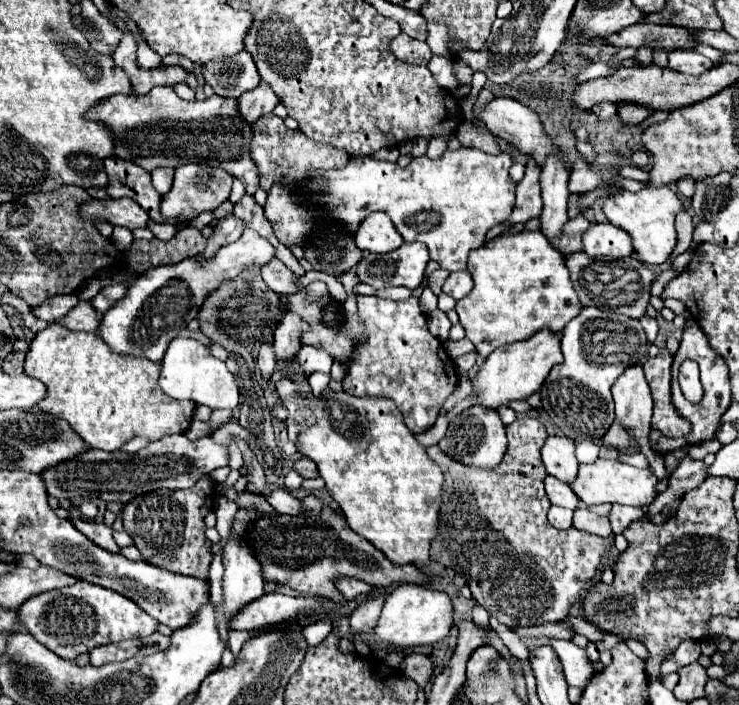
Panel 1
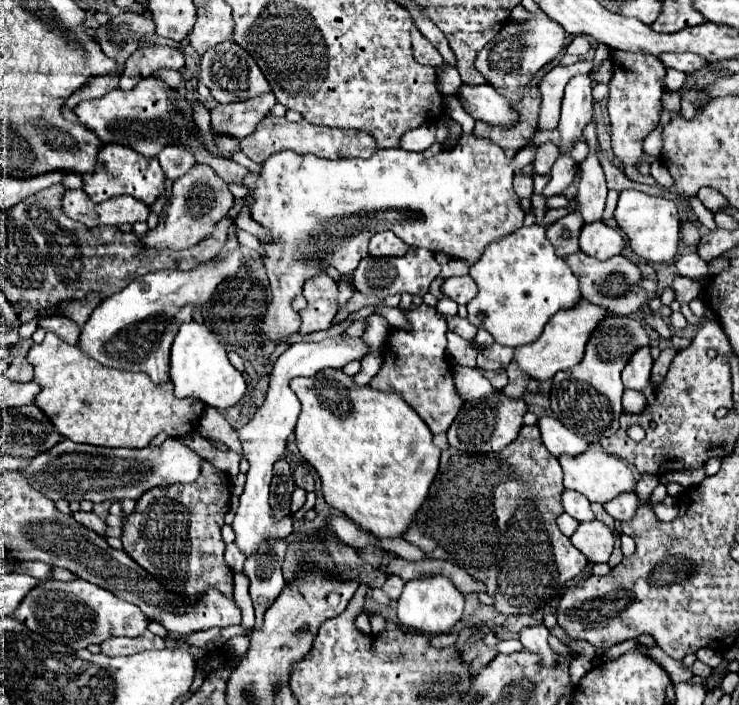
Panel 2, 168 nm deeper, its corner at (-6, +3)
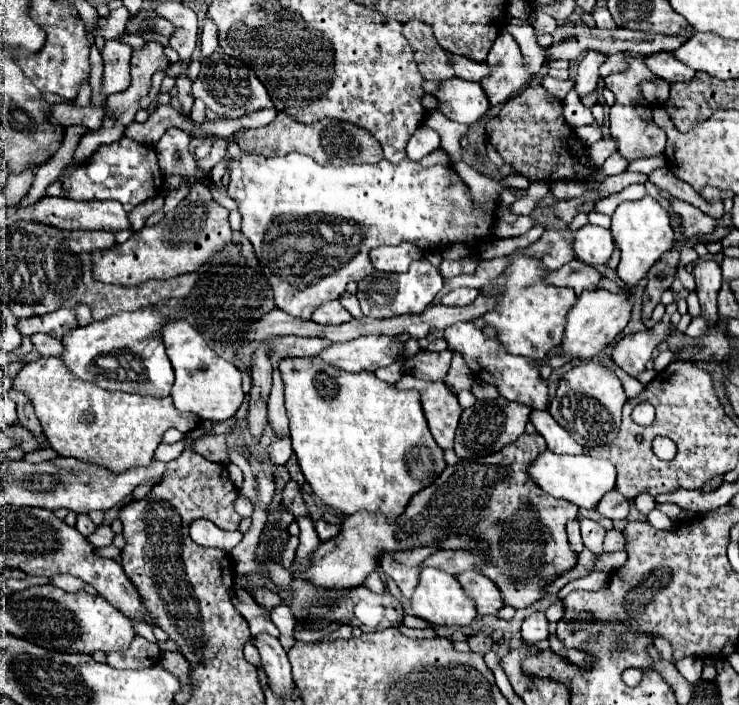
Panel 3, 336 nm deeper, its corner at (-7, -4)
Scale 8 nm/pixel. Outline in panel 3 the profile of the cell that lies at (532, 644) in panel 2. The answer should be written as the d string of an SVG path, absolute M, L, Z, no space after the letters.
M542 612L524 618L524 622L522 622L522 640L526 644L538 644L540 640L546 640L546 638L548 638L548 620Z

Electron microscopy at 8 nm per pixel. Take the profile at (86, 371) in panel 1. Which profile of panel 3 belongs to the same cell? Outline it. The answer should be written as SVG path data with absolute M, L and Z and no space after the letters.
M48 356L38 362L24 364L12 386L28 394L48 444L60 456L74 456L114 470L146 466L152 462L154 450L168 428L188 434L202 422L192 412L176 410L170 396L152 398L142 394L110 392L102 390L94 382L84 382L66 368L60 356Z

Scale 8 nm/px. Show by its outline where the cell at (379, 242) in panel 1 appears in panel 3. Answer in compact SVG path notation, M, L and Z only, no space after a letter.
M400 242L398 246L380 246L370 250L372 266L380 272L404 272L412 260L422 258L422 250L416 250L410 242Z

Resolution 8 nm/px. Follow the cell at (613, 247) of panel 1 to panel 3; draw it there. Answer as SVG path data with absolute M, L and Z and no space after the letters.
M586 224L582 230L574 234L576 258L586 264L592 264L592 266L606 264L612 256L612 250L614 250L612 234L606 228Z

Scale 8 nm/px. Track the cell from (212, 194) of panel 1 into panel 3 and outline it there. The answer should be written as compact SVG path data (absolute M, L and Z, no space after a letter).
M196 180L188 196L164 216L156 226L142 228L134 232L124 244L112 246L112 250L96 252L94 274L108 284L136 286L150 278L170 278L176 274L186 274L204 264L216 250L224 250L232 242L232 228L228 222L228 210L212 198L212 190Z

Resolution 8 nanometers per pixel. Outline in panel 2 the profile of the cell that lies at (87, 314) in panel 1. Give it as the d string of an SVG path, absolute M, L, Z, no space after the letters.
M45 317L39 321L39 327L49 333L59 335L65 343L71 343L71 345L77 343L79 333L81 333L81 329L67 317Z

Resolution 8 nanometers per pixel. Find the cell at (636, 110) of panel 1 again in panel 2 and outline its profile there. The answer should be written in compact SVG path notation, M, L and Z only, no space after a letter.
M613 51L613 77L609 81L609 119L611 119L611 145L615 157L624 165L624 173L633 181L657 185L651 175L641 175L635 167L639 157L643 155L643 139L659 125L661 119L661 95L663 95L663 79L665 67L655 55L627 55L627 51Z

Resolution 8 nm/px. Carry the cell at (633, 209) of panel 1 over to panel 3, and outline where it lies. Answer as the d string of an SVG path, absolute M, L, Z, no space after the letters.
M644 196L642 200L634 202L622 202L616 212L612 214L612 226L610 232L620 248L620 264L618 264L618 276L628 284L636 286L640 278L666 254L672 250L672 226L668 212L650 196Z

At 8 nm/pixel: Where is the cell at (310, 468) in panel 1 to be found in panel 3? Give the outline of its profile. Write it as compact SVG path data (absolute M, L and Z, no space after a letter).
M290 480L282 492L282 502L288 506L288 510L292 510L292 514L298 518L298 516L306 516L308 514L308 508L302 500L302 492L300 492L300 486L296 480Z

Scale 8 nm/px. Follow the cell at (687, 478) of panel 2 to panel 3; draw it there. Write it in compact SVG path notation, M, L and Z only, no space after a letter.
M641 493L634 498L634 504L636 504L636 508L638 508L642 514L648 514L656 502L654 502L654 496L650 496L648 493Z

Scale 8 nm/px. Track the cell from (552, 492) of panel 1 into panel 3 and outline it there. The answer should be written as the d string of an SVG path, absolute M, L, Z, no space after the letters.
M578 518L578 522L580 522L584 546L590 548L592 552L602 552L602 540L604 540L606 530L598 522L588 520L588 518Z

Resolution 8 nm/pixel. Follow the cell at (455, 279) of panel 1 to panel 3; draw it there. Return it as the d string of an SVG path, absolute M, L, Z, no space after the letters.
M456 288L456 290L448 292L446 296L442 296L442 304L444 306L468 306L478 296L480 296L480 290L474 290L474 288Z

